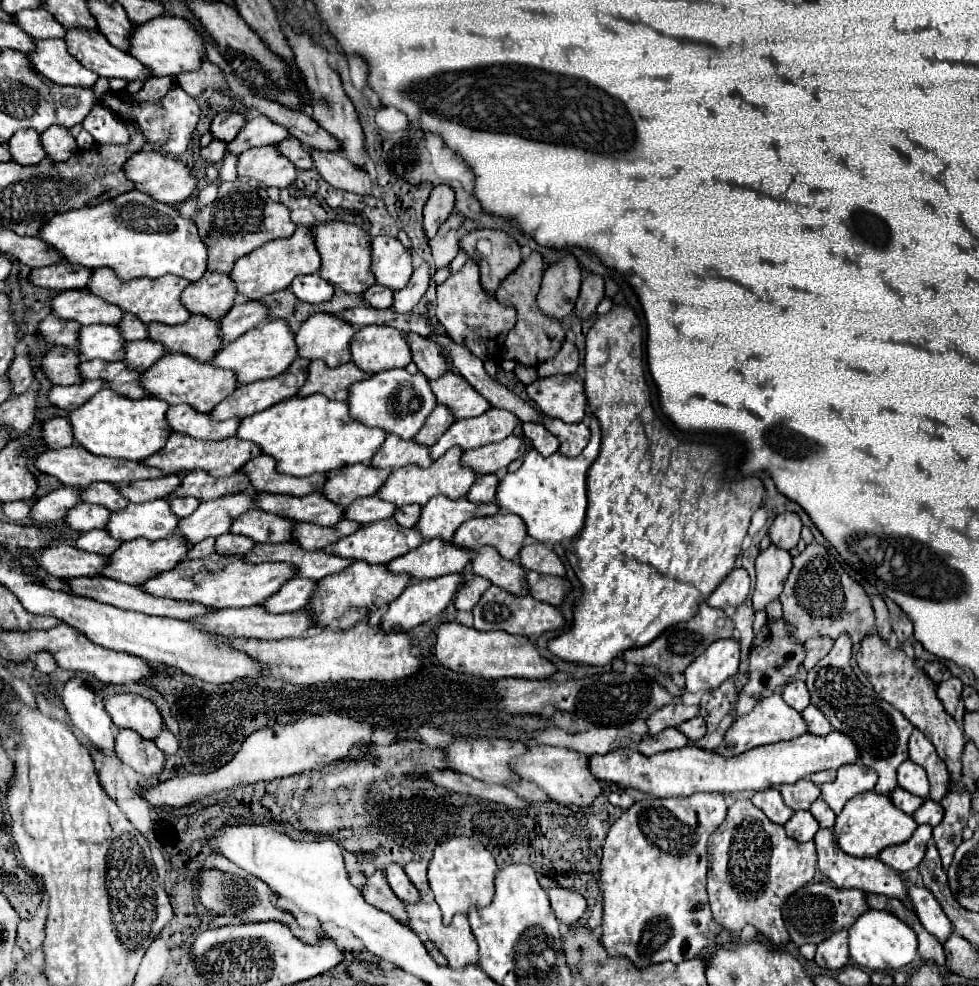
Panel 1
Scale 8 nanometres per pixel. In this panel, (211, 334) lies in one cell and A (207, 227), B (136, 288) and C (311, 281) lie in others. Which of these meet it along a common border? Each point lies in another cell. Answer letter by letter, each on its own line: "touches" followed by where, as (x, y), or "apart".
A: apart
B: touches (169, 323)
C: apart

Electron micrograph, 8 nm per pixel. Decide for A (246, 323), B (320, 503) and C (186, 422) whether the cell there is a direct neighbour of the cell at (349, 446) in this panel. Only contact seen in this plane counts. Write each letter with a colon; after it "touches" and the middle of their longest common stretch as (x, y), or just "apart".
A: apart
B: apart
C: touches (238, 426)

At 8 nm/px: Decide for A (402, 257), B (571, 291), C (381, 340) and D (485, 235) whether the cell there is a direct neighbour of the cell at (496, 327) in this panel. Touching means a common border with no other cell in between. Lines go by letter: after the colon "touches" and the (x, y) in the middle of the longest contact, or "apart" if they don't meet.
A: apart
B: apart
C: apart
D: touches (480, 276)

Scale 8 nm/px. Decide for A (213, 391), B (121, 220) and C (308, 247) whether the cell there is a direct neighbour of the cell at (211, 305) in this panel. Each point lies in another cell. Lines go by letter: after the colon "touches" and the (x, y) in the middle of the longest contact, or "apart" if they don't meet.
A: apart
B: touches (200, 278)
C: touches (236, 284)

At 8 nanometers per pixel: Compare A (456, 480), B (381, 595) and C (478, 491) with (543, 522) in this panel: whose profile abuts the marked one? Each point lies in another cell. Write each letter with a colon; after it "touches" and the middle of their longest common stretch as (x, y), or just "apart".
A: apart
B: apart
C: touches (496, 488)

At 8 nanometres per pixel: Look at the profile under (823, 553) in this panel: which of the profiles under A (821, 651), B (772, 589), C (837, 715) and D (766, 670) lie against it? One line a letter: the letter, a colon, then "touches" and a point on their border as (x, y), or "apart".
A: touches (820, 635)
B: touches (786, 578)
C: touches (848, 635)
D: touches (790, 630)

